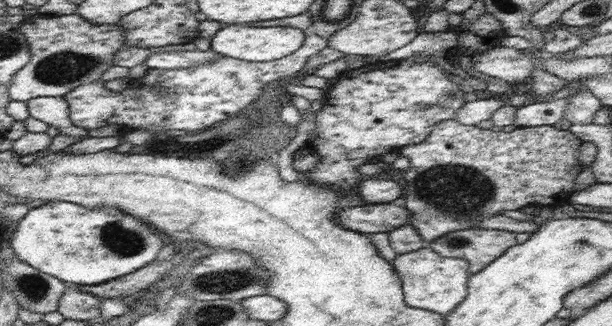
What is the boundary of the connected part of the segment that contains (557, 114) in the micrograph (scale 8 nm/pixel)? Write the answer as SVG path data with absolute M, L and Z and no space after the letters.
M569 97L537 103L527 102L516 110L514 125L516 127L554 125L563 118Z

